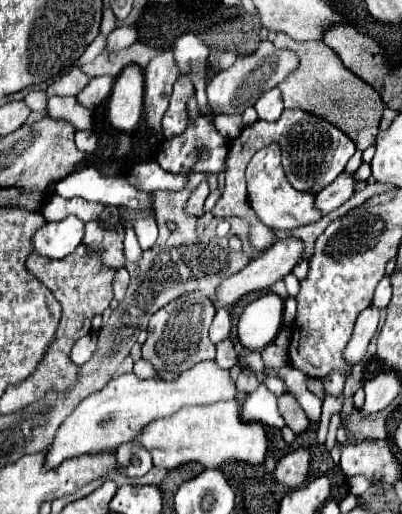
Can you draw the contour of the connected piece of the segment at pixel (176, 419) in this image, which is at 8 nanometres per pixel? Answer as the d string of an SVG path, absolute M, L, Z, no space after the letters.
M234 399L204 407L182 407L168 419L148 423L132 441L142 445L152 455L154 467L160 469L174 469L190 461L202 463L204 467L218 467L224 461L248 461L258 465L264 461L268 447L262 423L240 421L240 405Z

